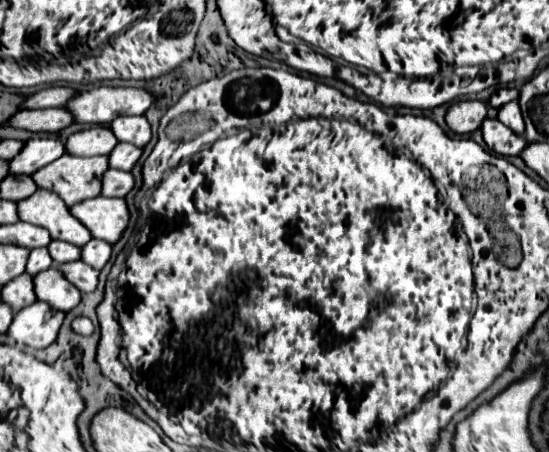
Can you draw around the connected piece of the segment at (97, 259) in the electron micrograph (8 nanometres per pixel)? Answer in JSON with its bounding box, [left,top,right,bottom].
[80,240,112,268]

